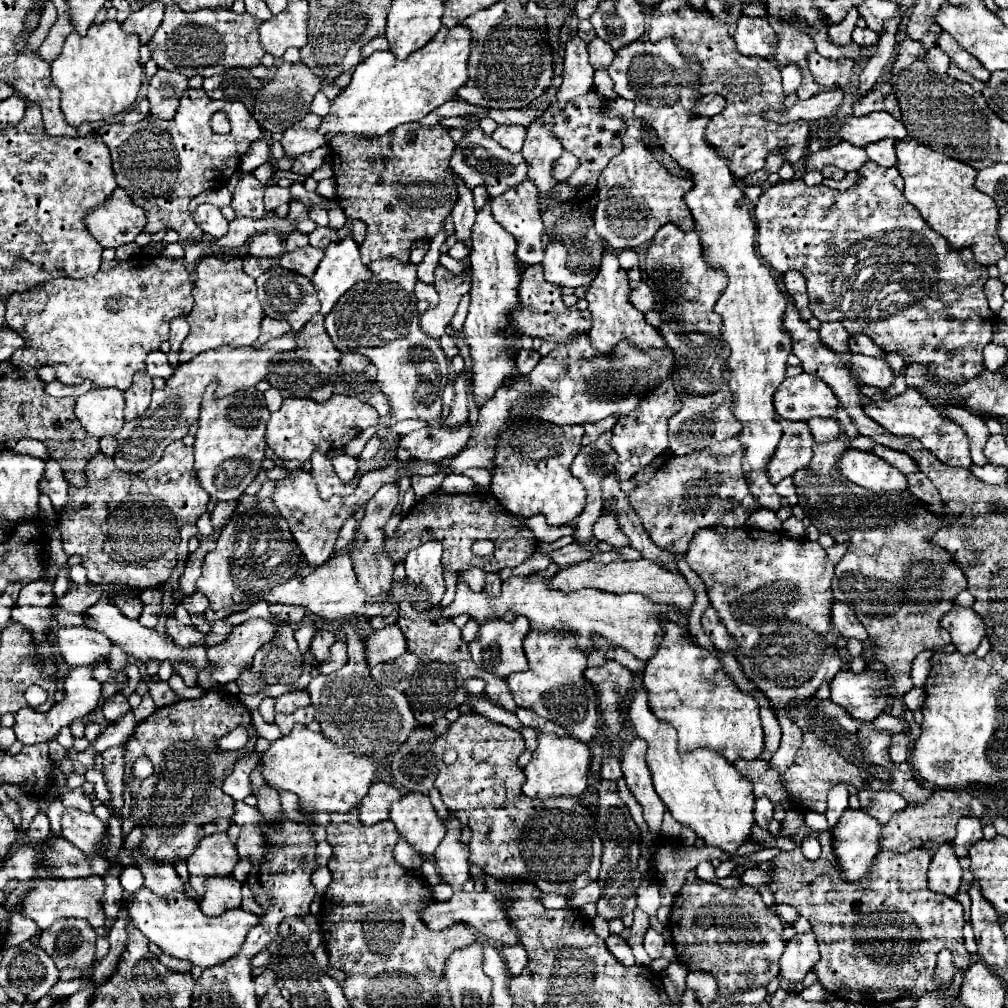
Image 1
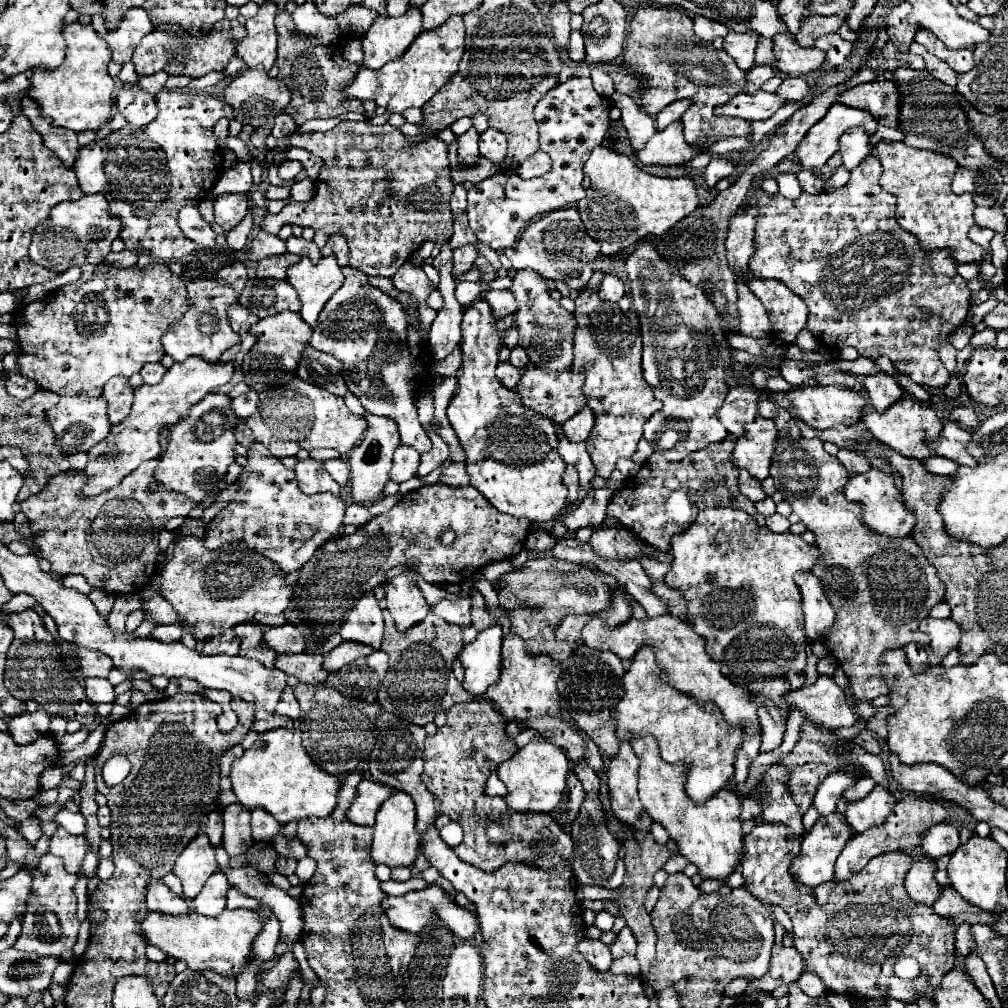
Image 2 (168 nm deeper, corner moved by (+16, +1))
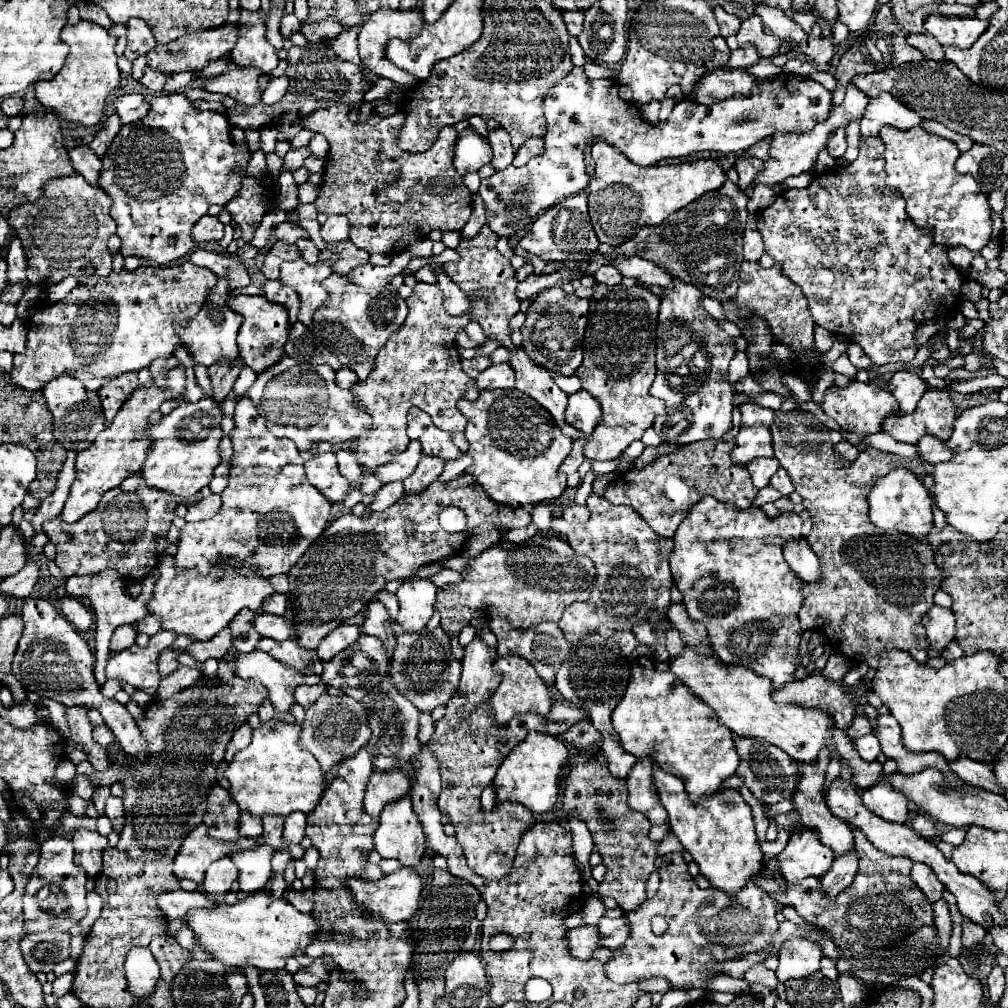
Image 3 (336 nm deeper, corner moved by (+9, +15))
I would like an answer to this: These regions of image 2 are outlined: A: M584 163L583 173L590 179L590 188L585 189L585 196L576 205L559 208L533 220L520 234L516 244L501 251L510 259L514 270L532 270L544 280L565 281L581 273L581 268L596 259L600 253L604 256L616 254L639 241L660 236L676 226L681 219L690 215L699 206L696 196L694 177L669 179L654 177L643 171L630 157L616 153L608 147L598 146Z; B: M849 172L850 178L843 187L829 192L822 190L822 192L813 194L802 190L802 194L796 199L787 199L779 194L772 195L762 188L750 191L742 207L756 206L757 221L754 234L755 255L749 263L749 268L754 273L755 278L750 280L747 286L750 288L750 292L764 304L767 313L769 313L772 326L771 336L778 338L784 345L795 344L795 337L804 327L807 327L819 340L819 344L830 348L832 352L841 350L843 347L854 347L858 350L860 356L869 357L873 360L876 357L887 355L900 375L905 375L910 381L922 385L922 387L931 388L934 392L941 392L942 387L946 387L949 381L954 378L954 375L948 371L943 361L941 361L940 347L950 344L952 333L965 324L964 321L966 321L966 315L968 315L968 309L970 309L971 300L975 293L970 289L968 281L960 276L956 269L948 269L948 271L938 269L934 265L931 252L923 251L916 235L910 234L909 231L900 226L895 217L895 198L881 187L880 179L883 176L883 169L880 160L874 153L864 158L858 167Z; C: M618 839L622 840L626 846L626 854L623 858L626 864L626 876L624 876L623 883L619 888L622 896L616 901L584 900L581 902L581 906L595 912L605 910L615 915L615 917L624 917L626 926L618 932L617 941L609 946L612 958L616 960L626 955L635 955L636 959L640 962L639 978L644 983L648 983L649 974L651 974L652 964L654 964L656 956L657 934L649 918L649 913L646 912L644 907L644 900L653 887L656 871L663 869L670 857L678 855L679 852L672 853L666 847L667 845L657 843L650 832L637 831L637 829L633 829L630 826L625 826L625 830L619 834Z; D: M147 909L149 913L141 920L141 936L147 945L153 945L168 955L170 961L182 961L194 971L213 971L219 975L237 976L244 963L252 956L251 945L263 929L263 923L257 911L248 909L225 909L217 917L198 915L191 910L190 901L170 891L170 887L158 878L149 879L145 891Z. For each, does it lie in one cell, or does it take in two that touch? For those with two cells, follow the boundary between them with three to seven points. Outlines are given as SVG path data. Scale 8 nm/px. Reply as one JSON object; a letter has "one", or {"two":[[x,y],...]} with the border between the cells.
{"A":{"two":[[576,205],[579,219],[585,230],[599,244],[601,252]]},"B":{"two":[[755,278],[777,278],[795,292],[803,300],[806,307],[807,326]]},"C":{"two":[[626,926],[635,934],[637,941],[635,954]]},"D":{"two":[[191,910],[179,914],[155,910],[149,911]]}}

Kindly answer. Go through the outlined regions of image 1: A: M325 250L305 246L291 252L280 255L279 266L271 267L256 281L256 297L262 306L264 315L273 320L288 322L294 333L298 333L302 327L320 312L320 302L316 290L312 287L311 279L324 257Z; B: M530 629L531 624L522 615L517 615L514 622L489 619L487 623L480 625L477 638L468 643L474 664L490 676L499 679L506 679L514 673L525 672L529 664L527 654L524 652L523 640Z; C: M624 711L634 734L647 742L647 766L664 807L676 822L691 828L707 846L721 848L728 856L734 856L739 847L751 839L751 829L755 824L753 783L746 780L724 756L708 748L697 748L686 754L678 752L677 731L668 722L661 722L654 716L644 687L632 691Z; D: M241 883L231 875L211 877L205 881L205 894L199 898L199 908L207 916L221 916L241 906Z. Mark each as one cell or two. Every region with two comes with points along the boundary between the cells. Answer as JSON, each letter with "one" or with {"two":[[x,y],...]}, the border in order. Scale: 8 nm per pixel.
{"A":{"two":[[279,266],[296,271],[310,279]]},"B":"one","C":"one","D":"one"}

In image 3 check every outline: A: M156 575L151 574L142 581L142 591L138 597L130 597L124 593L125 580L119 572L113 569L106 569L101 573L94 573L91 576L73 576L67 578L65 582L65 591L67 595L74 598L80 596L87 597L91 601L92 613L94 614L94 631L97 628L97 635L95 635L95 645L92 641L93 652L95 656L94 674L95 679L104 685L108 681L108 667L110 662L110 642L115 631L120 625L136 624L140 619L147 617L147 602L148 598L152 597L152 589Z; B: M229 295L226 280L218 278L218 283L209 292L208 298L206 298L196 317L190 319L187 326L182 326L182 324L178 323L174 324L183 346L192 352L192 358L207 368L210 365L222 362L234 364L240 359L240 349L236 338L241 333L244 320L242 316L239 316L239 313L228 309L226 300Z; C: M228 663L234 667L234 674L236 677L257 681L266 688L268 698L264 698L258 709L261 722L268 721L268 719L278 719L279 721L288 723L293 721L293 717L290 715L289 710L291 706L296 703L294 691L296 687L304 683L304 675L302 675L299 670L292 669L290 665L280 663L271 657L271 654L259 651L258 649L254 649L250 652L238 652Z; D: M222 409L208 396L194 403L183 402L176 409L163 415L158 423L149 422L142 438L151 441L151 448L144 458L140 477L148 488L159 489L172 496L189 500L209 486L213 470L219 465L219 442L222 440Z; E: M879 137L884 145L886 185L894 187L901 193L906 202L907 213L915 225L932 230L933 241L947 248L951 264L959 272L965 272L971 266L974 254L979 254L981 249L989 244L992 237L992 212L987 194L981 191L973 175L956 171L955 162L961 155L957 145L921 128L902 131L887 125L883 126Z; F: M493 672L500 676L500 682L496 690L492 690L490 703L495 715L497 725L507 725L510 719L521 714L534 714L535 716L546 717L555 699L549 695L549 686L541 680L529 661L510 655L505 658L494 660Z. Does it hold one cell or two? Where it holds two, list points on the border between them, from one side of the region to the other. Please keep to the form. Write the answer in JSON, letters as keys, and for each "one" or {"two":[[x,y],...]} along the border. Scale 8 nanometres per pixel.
{"A":"one","B":"one","C":{"two":[[269,698],[270,703],[276,710],[288,712]]},"D":"one","E":{"two":[[947,248],[949,246],[961,245],[973,254]]},"F":"one"}

